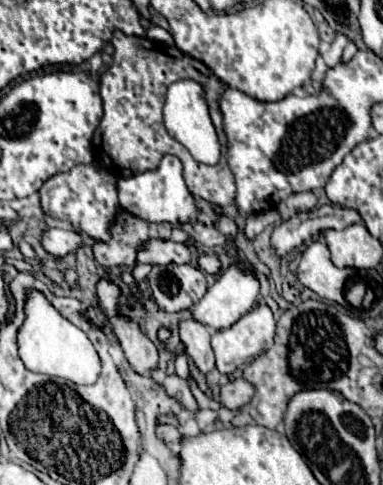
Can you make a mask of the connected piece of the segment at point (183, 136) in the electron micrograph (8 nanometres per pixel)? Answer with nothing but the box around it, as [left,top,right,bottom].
[163,79,219,165]

